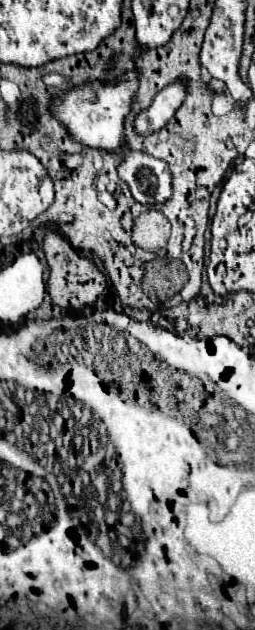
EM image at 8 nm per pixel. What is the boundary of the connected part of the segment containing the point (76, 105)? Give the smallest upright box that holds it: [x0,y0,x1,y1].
[53,71,137,151]

